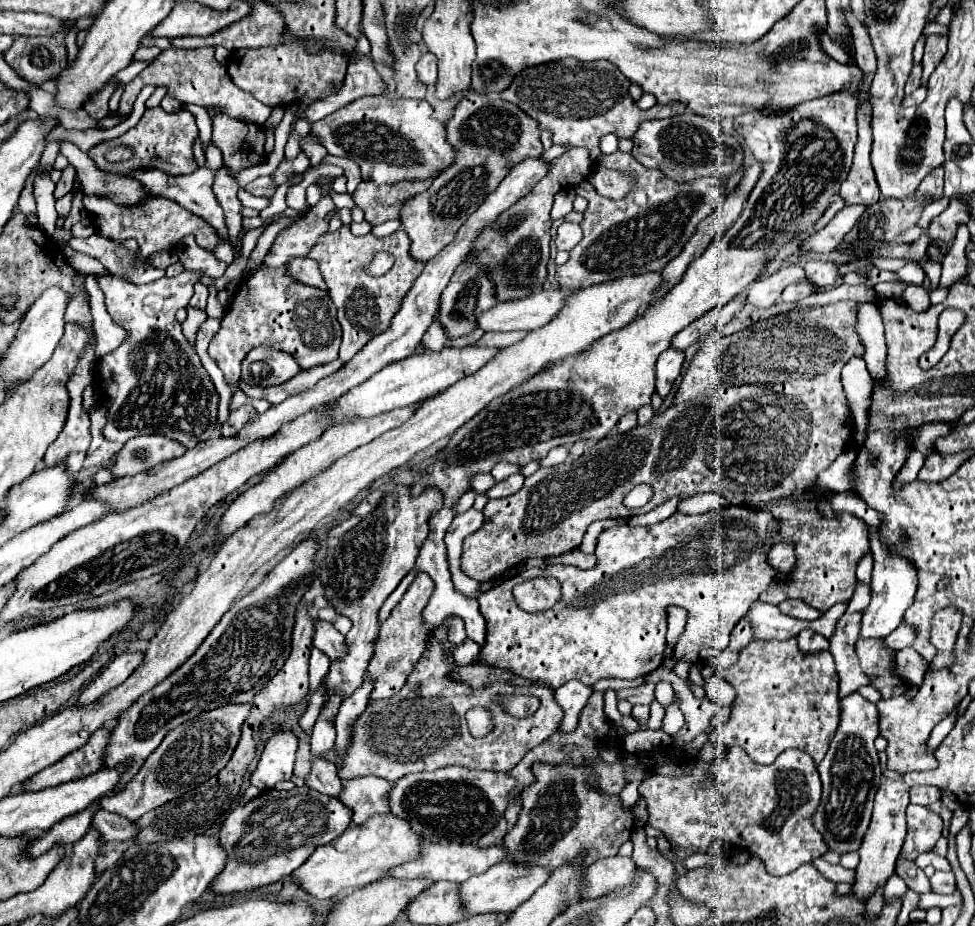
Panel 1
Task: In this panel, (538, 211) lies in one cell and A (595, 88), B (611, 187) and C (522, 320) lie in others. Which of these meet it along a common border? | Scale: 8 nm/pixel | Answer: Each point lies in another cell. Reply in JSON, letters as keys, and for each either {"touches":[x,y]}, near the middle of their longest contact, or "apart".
{"A":{"touches":[584,149]},"B":{"touches":[591,171]},"C":{"touches":[519,298]}}

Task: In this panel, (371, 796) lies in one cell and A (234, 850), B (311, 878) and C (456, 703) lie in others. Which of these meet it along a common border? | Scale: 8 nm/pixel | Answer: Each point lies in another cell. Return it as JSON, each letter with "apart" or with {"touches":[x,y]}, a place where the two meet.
{"A":{"touches":[348,809]},"B":{"touches":[370,818]},"C":{"touches":[371,774]}}

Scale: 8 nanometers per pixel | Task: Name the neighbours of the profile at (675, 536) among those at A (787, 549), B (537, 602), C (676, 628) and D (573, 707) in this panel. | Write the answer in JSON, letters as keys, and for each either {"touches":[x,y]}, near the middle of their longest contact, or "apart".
{"A":{"touches":[768,562]},"B":{"touches":[531,579]},"C":{"touches":[666,622]},"D":{"touches":[572,680]}}

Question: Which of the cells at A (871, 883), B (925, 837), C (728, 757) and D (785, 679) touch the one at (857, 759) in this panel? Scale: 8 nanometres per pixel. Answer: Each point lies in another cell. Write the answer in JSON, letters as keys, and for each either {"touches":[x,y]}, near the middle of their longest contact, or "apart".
{"A":{"touches":[871,814]},"B":"apart","C":{"touches":[816,808]},"D":{"touches":[833,735]}}

